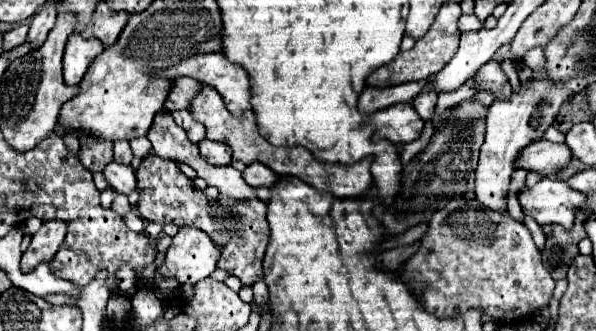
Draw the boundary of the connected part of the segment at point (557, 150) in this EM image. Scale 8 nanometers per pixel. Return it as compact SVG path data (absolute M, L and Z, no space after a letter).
M539 140L523 148L519 152L519 160L515 160L517 168L527 172L537 172L541 176L555 176L561 168L565 168L571 160L571 152L565 144L553 144L549 140Z

